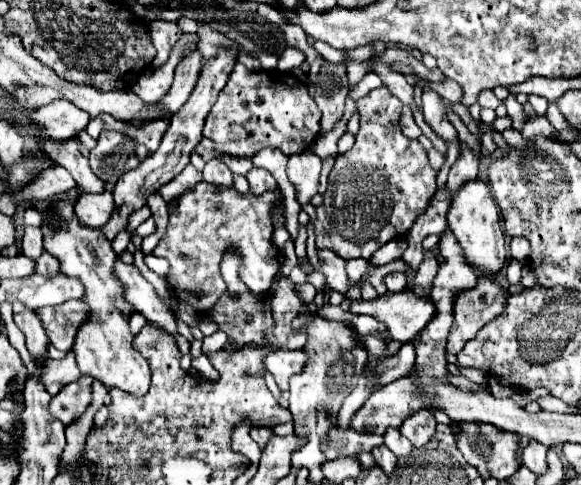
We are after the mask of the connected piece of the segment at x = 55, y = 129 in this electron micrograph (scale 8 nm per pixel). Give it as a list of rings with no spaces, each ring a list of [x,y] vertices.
[[[58,99],[46,107],[40,107],[32,121],[42,127],[42,137],[46,139],[68,139],[76,131],[86,129],[90,117],[84,115],[76,105],[68,103],[66,99]]]

